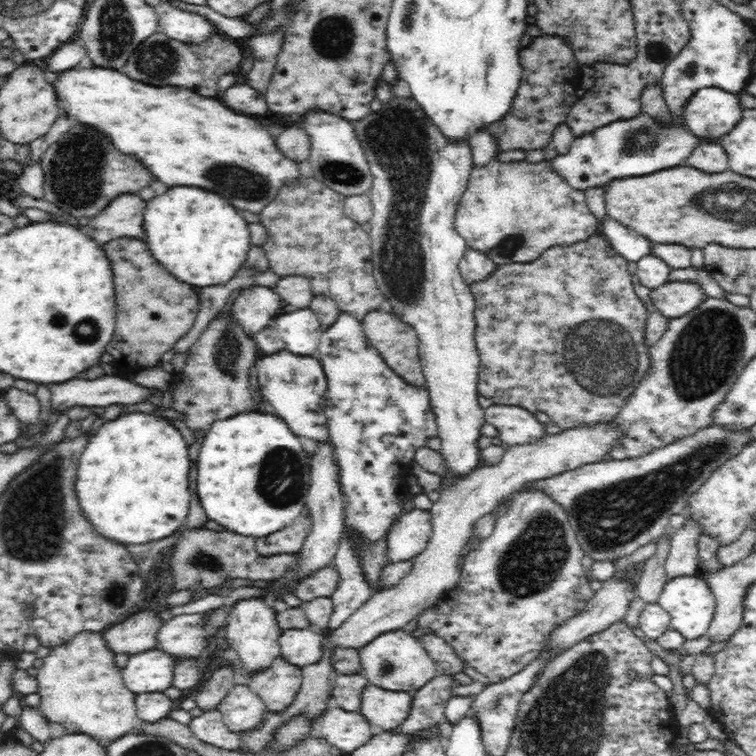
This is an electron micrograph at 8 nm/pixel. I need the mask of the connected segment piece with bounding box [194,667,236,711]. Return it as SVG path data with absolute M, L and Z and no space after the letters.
M221 667L215 670L210 680L194 694L194 702L204 711L213 710L235 685L233 667Z

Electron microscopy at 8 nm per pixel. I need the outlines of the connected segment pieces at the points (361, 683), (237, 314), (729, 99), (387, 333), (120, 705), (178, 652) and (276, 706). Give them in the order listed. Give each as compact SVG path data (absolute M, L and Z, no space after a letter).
M333 671L332 679L332 703L343 708L346 712L360 713L360 702L363 688L368 685L362 671L358 674L340 674Z
M250 286L241 289L231 302L233 320L237 320L249 335L273 325L274 318L280 315L282 299L273 289L266 286Z
M718 87L697 90L682 108L682 124L699 138L722 138L742 118L742 106L736 93Z
M379 310L370 311L361 323L366 338L373 348L382 355L387 366L394 371L394 374L400 375L410 385L422 386L425 384L426 379L419 359L418 335L409 324L402 322L394 312L389 313Z
M82 632L57 647L51 647L50 653L43 658L44 663L37 668L35 676L37 693L41 698L38 711L46 721L57 722L70 733L90 735L106 747L110 742L132 732L138 724L135 694L124 686L122 670L114 663L114 655L106 646L106 639L98 632Z
M180 614L167 618L156 638L156 648L174 657L200 656L206 646L204 614Z
M278 655L273 663L258 674L250 675L249 687L272 712L288 710L301 690L302 669Z

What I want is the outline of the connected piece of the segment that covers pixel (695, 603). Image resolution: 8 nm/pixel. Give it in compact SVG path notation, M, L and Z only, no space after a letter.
M695 575L676 576L667 580L657 603L670 616L671 629L677 630L685 640L694 640L707 634L715 614L715 596L709 584Z

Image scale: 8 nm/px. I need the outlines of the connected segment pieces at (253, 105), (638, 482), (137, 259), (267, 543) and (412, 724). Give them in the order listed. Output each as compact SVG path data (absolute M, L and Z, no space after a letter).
M248 83L232 85L224 90L220 98L228 108L244 112L244 114L264 114L266 112L265 95L256 91Z
M712 424L644 456L584 464L573 471L562 472L562 475L554 476L552 479L532 482L520 488L520 491L545 490L550 498L556 500L566 510L570 525L574 527L585 556L590 556L594 561L615 563L642 546L651 542L656 543L664 532L670 530L669 518L675 514L684 514L685 508L689 507L690 498L706 484L712 472L736 456L748 443L752 443L750 430L743 428L732 430L732 428L723 428L720 424Z
M117 238L102 245L114 274L117 315L114 334L105 352L134 369L151 368L192 327L199 311L194 287L175 279L150 256L146 241Z
M305 507L301 516L298 516L298 519L294 520L289 527L276 531L274 536L256 539L254 542L256 551L262 556L298 553L310 534L311 526L311 514Z
M437 674L432 680L428 681L422 688L419 688L417 691L412 693L412 706L410 708L410 714L408 714L408 718L398 726L398 728L394 728L392 731L398 731L398 733L408 733L413 734L416 732L419 732L420 730L426 729L426 728L434 728L434 726L440 725L442 722L445 721L445 706L448 702L448 699L452 695L458 695L453 694L454 688L456 688L458 684L456 681L454 681L454 674Z

